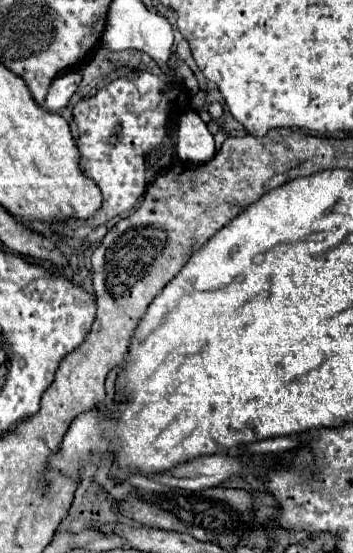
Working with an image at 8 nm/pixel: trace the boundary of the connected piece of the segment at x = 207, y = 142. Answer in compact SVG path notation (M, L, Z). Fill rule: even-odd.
M189 111L179 119L177 155L179 159L193 163L207 163L215 155L213 135L195 111Z

